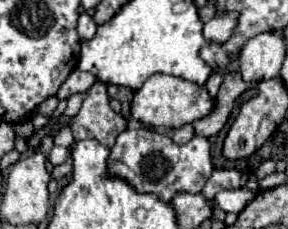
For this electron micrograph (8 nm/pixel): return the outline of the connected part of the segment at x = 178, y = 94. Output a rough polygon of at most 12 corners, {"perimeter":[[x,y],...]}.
{"perimeter":[[153,74],[133,96],[131,116],[151,128],[205,118],[205,86]]}

